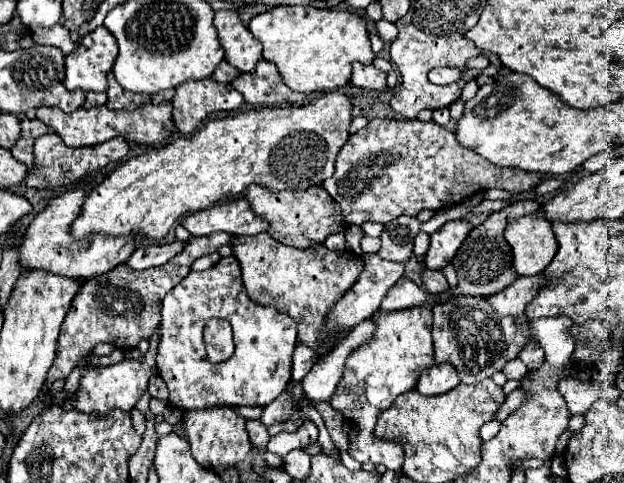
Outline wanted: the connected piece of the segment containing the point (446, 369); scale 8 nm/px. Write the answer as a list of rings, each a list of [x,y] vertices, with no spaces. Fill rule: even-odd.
[[[440,363],[440,365],[432,365],[430,369],[422,371],[416,389],[422,395],[440,395],[446,393],[450,389],[454,389],[460,383],[458,373],[454,371],[454,367],[450,367],[448,363]]]

